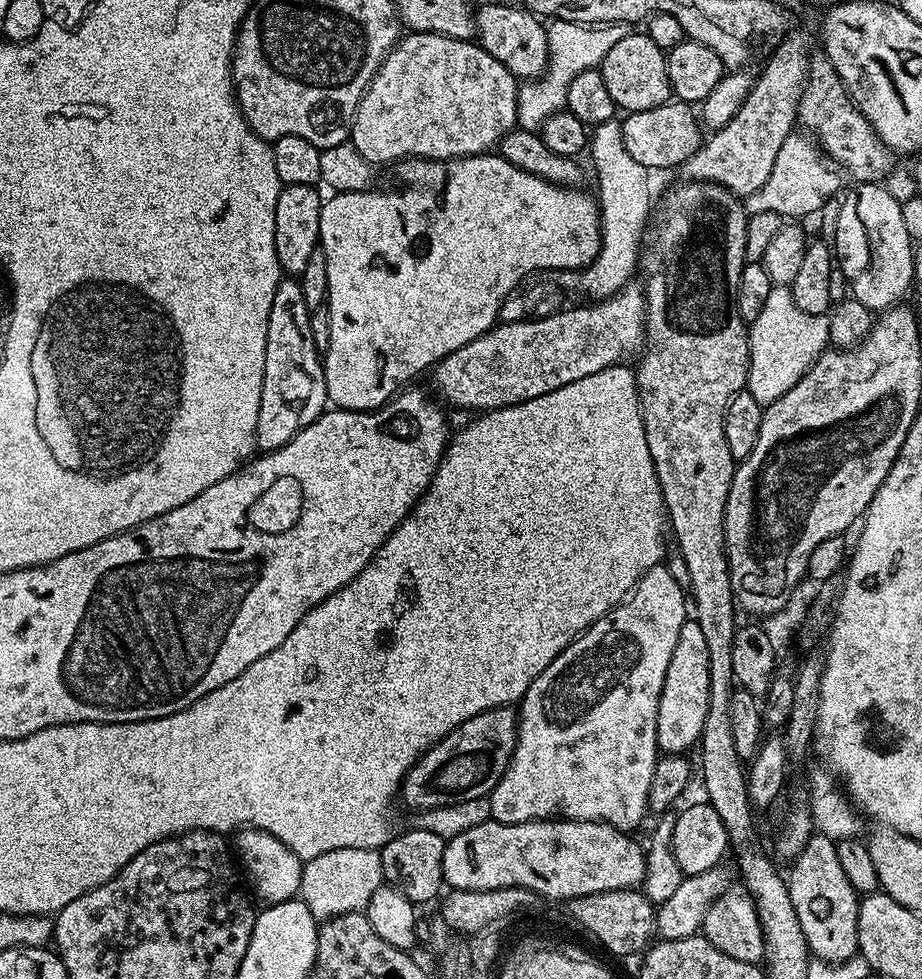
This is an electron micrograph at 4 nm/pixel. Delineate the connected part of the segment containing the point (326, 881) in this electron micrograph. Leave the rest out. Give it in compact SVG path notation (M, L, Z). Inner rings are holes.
M374 848L326 850L326 854L305 860L303 865L298 896L306 902L306 906L310 906L310 914L314 914L320 922L332 916L364 912L370 898L374 898L374 890L385 883L382 858Z

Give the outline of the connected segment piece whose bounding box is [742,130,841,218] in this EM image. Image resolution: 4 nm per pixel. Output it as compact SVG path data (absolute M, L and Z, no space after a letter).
M794 130L778 149L778 158L774 158L774 170L770 170L770 178L766 178L762 190L743 197L744 211L749 216L777 212L781 218L819 213L823 204L841 191L839 175L841 173L837 165L825 156L823 148L815 139L803 131Z

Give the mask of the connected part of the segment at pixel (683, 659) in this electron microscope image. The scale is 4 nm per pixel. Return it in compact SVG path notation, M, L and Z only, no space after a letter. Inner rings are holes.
M695 618L685 620L682 630L678 630L678 642L674 645L674 655L670 658L670 666L666 670L666 682L662 686L662 698L658 702L658 746L664 754L684 754L687 748L697 747L702 726L706 722L706 706L710 706L710 650L706 650L706 638L702 635L702 626L698 626Z

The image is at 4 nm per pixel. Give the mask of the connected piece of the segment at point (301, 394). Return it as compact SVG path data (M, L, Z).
M281 279L278 290L274 290L274 306L270 306L270 322L266 326L266 370L262 378L262 402L258 406L256 448L264 452L288 444L329 407L322 350L314 346L311 317L312 309L306 306L306 298L302 298L299 279Z

